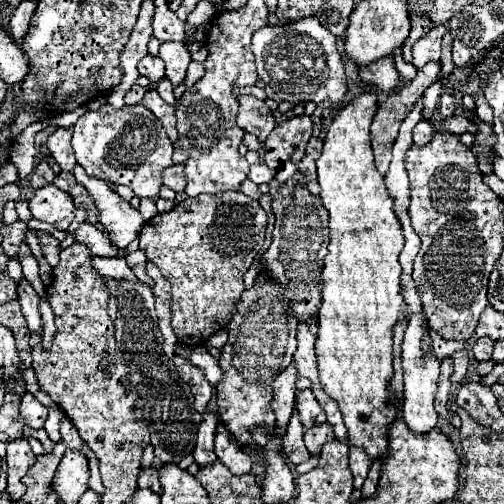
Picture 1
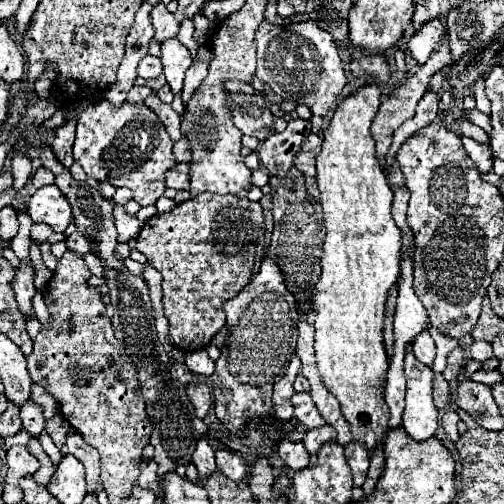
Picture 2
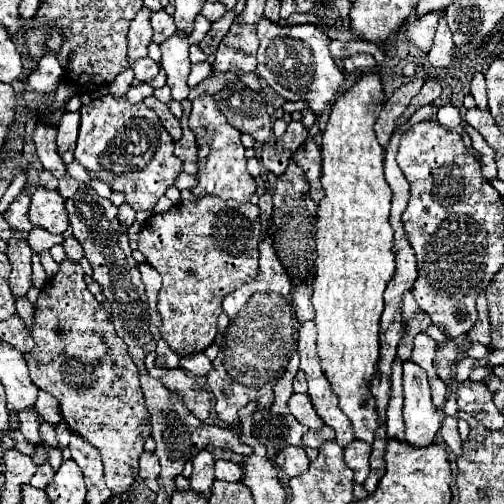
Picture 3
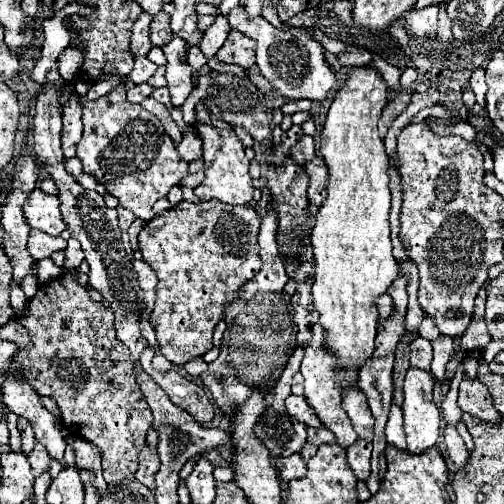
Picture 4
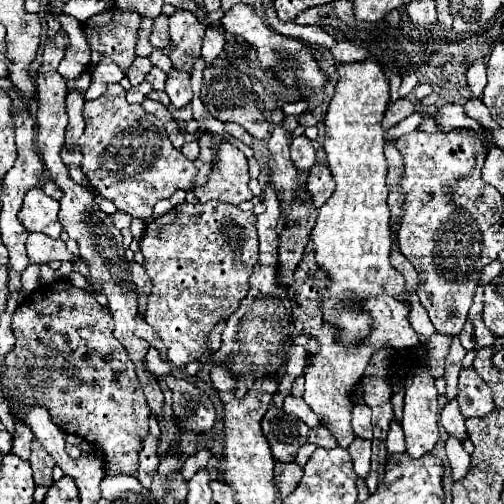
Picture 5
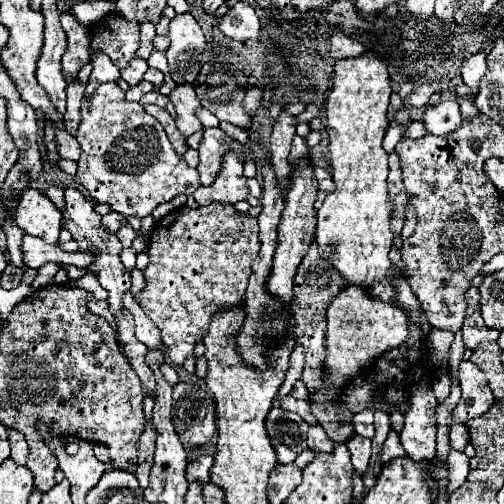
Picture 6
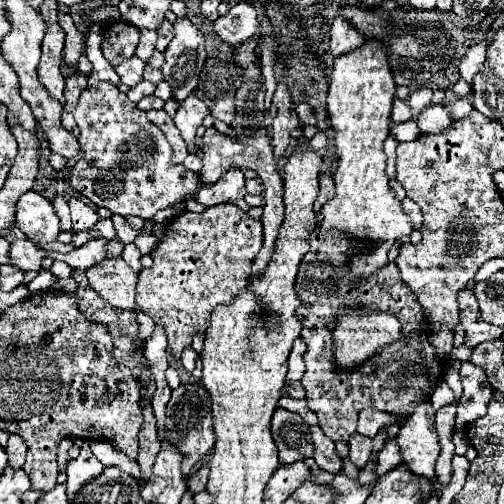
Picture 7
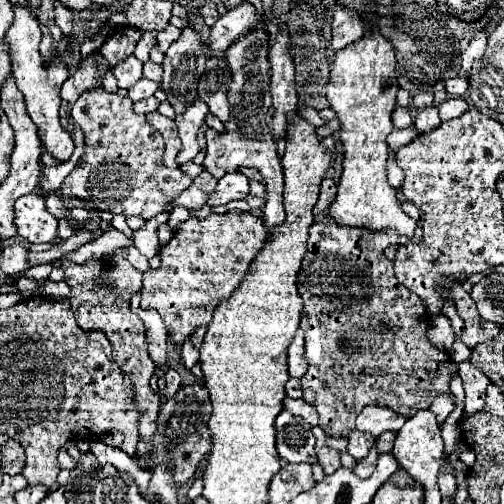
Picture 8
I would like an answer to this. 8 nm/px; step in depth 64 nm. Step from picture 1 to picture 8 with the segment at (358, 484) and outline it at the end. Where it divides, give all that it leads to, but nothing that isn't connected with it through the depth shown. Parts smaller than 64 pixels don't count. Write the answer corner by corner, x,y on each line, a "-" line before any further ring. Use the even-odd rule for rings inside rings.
354,430
348,436
348,452
354,456
354,460
362,460
364,456
368,456
368,450
374,446
376,438
368,436
368,432
360,432

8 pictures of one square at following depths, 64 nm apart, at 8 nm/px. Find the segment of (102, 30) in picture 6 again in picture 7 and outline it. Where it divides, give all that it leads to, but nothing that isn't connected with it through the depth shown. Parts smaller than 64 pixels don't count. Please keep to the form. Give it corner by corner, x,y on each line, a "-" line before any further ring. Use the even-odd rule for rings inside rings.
128,22
104,24
104,40
102,40
104,58
112,66
118,66
122,60
128,60
130,56
134,56
138,38
140,38
140,30

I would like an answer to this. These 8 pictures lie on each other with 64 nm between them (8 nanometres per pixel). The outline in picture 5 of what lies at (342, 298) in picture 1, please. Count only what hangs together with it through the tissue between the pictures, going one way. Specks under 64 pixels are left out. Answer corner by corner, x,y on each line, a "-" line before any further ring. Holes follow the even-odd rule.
368,58
356,64
338,66
336,92
326,112
326,140
324,150
328,156
328,168
336,182
334,194
318,210
318,220
312,230
312,242
316,250
316,262
330,276
330,286
324,290
324,320
340,330
344,344
354,350
356,344
370,334
372,316
362,312
358,302
338,306
338,296
352,292
356,296
388,294
402,300
410,310
410,320
430,320
419,297
410,294
404,276
390,264
390,210
386,204
386,156
384,156
384,132
382,118
390,100
388,78
382,66
-
354,404
352,410
352,430
360,438
373,438
371,410
366,404

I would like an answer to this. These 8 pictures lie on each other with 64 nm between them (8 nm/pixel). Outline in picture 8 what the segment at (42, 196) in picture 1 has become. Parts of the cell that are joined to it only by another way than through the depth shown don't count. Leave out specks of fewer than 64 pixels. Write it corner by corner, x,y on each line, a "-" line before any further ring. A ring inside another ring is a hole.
38,194
22,196
14,204
14,216
16,230
26,242
40,244
56,240
58,220
46,210
44,196

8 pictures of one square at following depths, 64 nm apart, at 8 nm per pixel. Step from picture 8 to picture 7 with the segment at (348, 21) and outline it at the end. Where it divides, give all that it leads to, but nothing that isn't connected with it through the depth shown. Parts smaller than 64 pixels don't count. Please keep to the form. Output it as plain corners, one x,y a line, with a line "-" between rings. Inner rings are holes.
336,16
330,28
330,52
334,56
340,56
354,48
360,48
362,44
364,44
364,36
360,36
360,32
356,32
356,28
352,28
352,24
344,20
344,16

